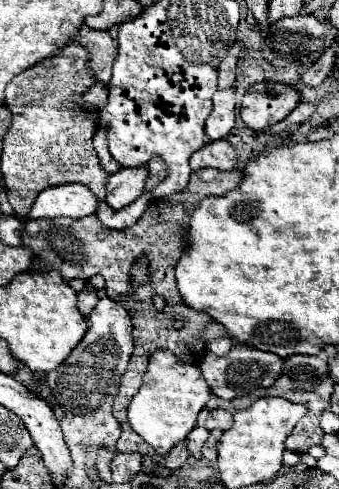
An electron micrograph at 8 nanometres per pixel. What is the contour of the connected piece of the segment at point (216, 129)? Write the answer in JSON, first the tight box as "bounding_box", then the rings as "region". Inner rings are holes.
{"bounding_box":[205,90,235,140],"region":[[[217,90],[213,94],[213,112],[205,120],[209,140],[221,140],[235,126],[235,90]]]}

